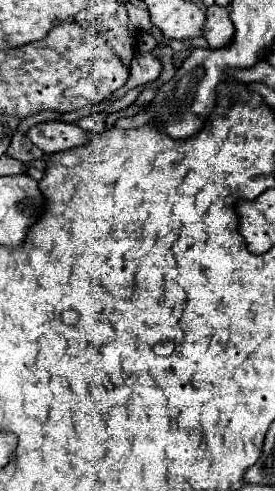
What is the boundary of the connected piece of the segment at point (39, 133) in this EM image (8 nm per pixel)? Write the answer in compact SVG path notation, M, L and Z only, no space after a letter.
M67 122L37 124L27 132L27 138L45 154L63 152L73 146L83 146L85 142L89 142L87 130L81 130L75 124L67 124Z

